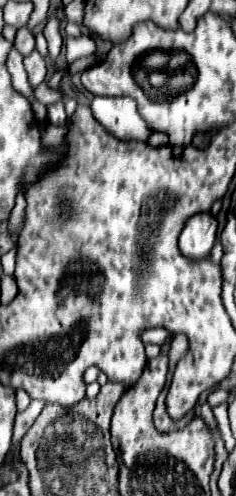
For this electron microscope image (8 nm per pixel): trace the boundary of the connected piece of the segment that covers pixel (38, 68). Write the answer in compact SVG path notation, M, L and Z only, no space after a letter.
M35 49L31 55L25 57L25 69L27 69L27 73L29 73L29 81L31 81L33 87L37 87L39 83L43 83L45 77L47 77L47 63L45 63L45 59L39 55L37 49Z

